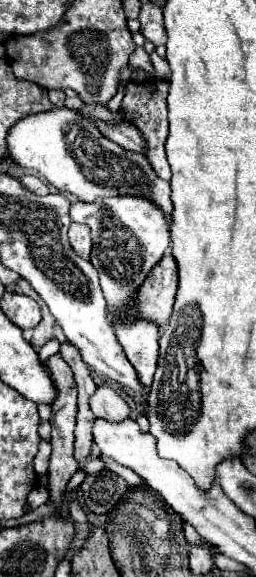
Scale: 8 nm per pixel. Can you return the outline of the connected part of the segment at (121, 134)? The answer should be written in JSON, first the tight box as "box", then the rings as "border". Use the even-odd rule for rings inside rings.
{"box":[95,121,147,153],"border":[[[95,121],[97,129],[111,139],[113,143],[121,145],[127,151],[135,151],[135,153],[145,153],[147,149],[147,141],[143,141],[143,133],[139,133],[139,129],[131,123],[115,123],[115,125],[107,125],[103,121]]]}

